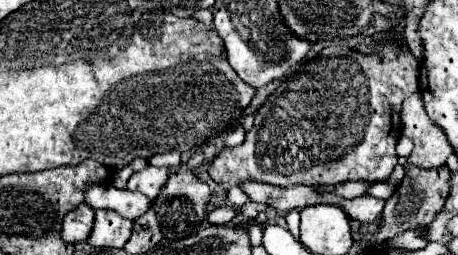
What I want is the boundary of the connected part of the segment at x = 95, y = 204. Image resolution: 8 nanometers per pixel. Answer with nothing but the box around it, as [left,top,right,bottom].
[85,185,151,221]

